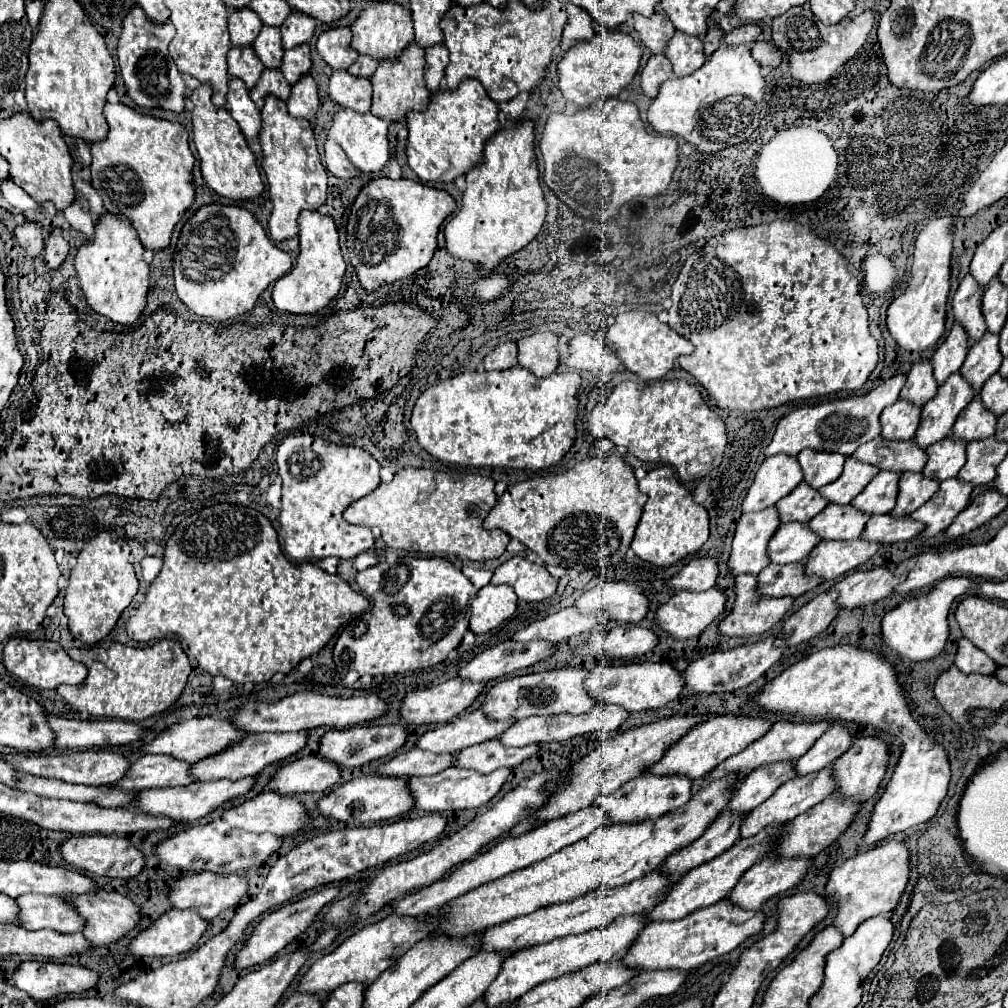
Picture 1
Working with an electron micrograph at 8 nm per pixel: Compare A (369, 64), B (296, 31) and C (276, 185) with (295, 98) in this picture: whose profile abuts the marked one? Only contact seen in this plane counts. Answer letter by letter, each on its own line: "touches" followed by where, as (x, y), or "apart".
A: apart
B: apart
C: touches (296, 116)

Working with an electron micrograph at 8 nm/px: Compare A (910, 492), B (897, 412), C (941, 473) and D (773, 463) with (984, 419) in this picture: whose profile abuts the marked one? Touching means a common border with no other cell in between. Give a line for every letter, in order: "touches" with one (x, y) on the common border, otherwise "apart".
A: apart
B: apart
C: touches (956, 440)
D: apart

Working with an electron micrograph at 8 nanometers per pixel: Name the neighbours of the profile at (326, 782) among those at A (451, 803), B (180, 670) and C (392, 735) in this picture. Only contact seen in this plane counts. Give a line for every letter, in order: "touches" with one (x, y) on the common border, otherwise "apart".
A: apart
B: apart
C: touches (328, 760)

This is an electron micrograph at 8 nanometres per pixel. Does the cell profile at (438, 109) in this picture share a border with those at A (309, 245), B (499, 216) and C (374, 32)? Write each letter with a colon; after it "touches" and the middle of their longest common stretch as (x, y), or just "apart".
A: apart
B: touches (482, 151)
C: apart

